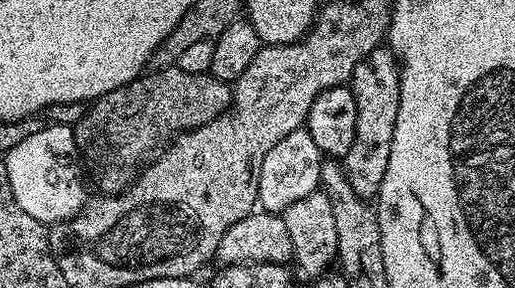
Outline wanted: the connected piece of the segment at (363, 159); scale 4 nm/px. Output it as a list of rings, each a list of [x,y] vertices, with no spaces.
[[[386,45],[379,46],[365,60],[353,68],[353,76],[350,83],[353,92],[353,100],[357,100],[357,132],[353,138],[353,144],[349,152],[341,159],[343,170],[347,174],[349,184],[353,184],[353,190],[362,198],[374,199],[381,188],[381,180],[385,180],[385,168],[389,168],[389,152],[393,144],[393,128],[397,124],[397,104],[401,100],[401,80],[399,79],[399,59]]]

